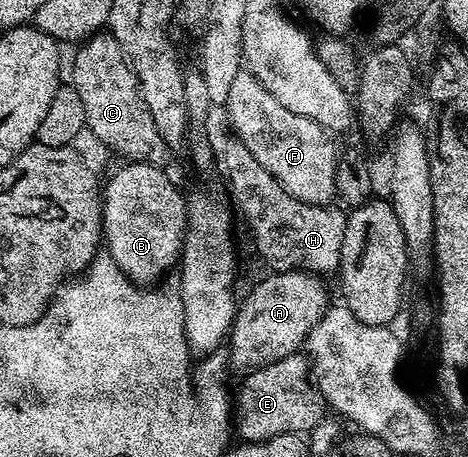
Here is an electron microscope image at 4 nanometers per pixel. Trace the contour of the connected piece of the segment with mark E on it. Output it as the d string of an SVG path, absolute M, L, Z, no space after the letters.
M307 355L287 356L270 366L253 368L243 379L240 393L234 396L234 432L241 441L269 440L287 432L308 434L325 419L326 405L310 375Z

